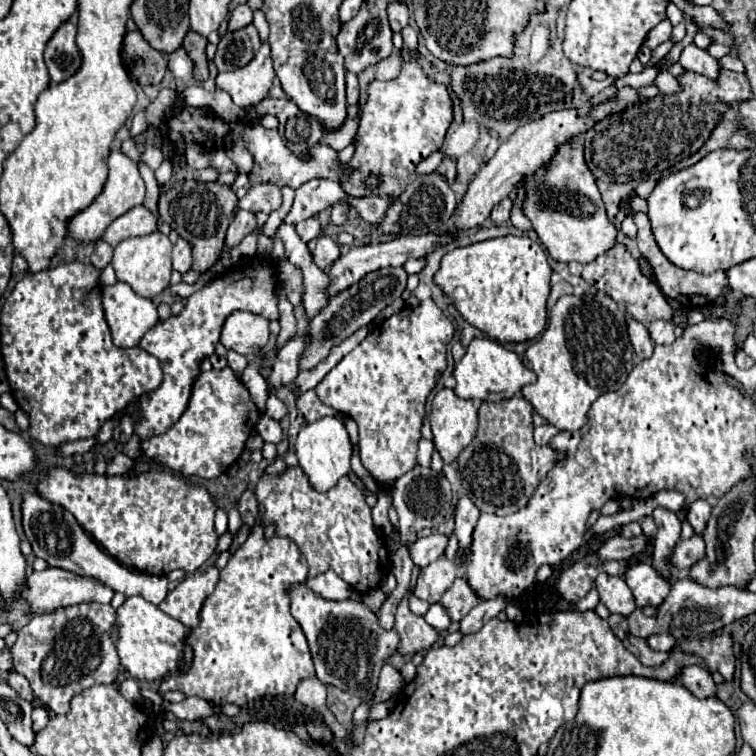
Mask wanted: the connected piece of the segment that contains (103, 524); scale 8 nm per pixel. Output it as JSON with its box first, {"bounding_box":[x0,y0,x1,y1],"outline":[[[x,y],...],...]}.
{"bounding_box":[38,469,218,575],"outline":[[[50,469],[48,475],[38,479],[38,493],[68,509],[78,523],[120,563],[130,569],[138,569],[150,575],[168,575],[174,569],[196,571],[214,553],[218,535],[214,531],[216,505],[206,487],[188,485],[184,479],[166,471],[148,471],[138,477],[106,477],[106,475],[82,475],[76,477],[68,469]]]}

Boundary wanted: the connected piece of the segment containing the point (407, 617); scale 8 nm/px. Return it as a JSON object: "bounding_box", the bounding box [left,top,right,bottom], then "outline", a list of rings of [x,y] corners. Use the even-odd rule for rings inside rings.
{"bounding_box":[394,589,438,653],"outline":[[[412,589],[406,591],[404,599],[400,601],[396,609],[396,625],[394,629],[400,633],[400,653],[418,653],[430,649],[438,641],[438,631],[428,625],[422,617],[412,615],[408,609],[408,597],[412,595]]]}

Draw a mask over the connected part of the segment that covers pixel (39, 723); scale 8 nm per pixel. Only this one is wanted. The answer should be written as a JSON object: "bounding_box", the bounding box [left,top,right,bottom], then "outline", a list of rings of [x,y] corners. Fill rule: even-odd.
{"bounding_box":[32,705,50,733],"outline":[[[42,705],[34,707],[34,711],[32,711],[32,721],[34,721],[34,731],[36,731],[36,733],[48,723],[48,719],[50,719],[50,713],[48,713],[46,707],[42,707]]]}

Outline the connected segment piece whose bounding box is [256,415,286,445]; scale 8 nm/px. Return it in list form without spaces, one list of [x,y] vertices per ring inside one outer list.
[[[262,415],[262,417],[260,417],[260,421],[258,421],[258,425],[256,425],[256,431],[260,431],[260,435],[262,435],[266,441],[276,443],[276,445],[278,445],[282,439],[286,439],[284,433],[282,433],[282,429],[280,429],[280,423],[274,421],[274,419],[270,419],[268,415]]]

